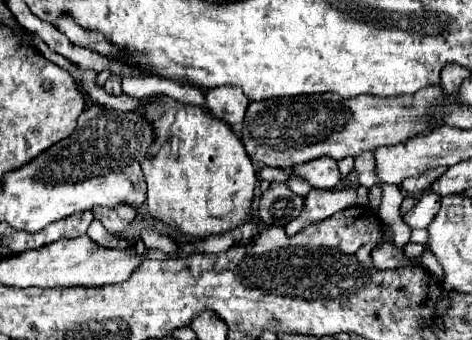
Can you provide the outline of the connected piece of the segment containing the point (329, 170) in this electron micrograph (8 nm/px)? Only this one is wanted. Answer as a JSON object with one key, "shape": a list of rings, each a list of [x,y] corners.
{"shape":[[[319,157],[317,161],[297,165],[297,169],[293,169],[293,171],[317,189],[333,189],[341,181],[341,173],[339,173],[337,161],[333,161],[333,157]]]}

